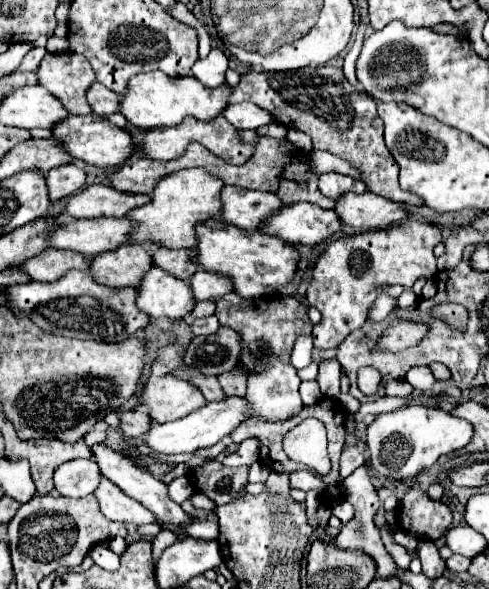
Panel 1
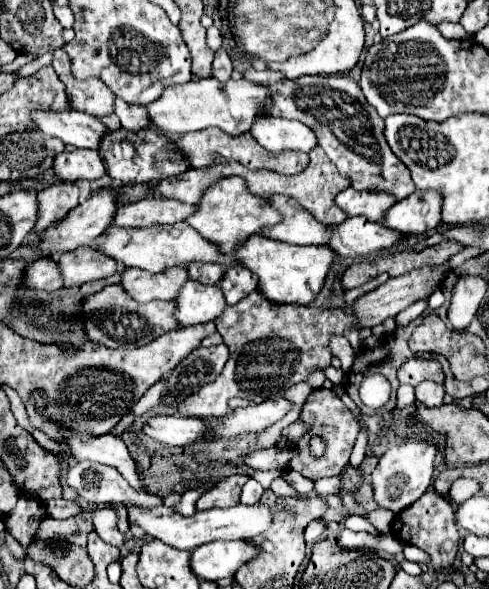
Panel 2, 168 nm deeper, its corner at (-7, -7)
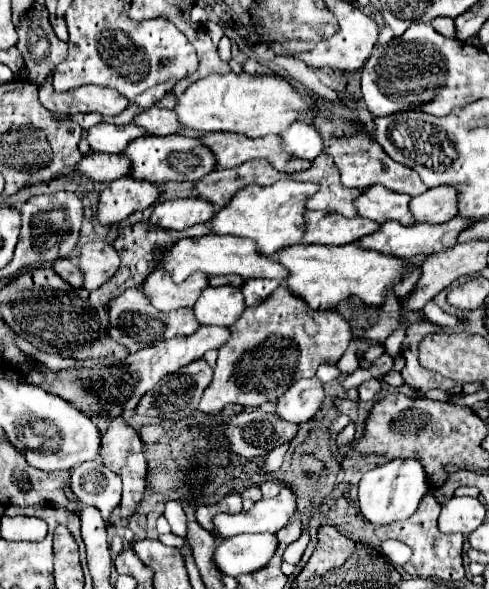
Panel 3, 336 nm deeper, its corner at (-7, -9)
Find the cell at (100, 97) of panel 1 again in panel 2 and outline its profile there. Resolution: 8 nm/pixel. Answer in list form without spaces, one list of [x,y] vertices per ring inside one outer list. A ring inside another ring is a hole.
[[[116,99],[114,113],[118,115],[122,127],[128,129],[128,131],[140,131],[140,129],[146,129],[146,127],[152,123],[152,121],[148,121],[148,111],[146,111],[146,107],[140,107],[140,105],[128,105],[126,101],[120,101],[120,99]]]

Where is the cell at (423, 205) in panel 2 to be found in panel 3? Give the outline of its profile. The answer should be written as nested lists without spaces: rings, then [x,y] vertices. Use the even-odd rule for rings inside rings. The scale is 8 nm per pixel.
[[[436,187],[412,197],[410,213],[414,223],[446,223],[456,215],[456,191],[452,187]]]

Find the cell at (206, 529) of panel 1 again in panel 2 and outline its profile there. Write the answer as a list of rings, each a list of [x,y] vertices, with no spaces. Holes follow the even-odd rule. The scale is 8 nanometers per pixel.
[[[128,505],[128,519],[136,521],[148,535],[176,547],[176,549],[186,549],[192,551],[204,543],[212,543],[218,539],[252,539],[260,533],[264,533],[270,523],[272,523],[272,511],[268,509],[268,505],[236,505],[236,507],[228,507],[228,509],[206,509],[206,511],[198,511],[192,517],[182,517],[178,515],[174,509],[170,507],[154,507],[150,511]]]

